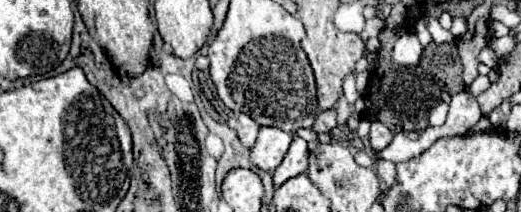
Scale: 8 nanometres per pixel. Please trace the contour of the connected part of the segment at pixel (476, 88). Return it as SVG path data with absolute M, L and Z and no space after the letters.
M479 76L471 86L467 86L467 88L465 88L465 92L469 92L471 96L479 96L481 92L485 92L485 90L489 88L489 84L491 84L491 82L489 82L489 78L487 78L487 76Z

